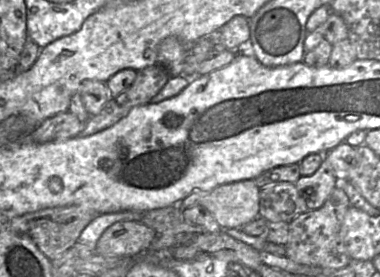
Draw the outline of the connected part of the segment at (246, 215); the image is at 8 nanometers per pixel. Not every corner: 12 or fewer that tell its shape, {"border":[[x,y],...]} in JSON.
{"border":[[253,179],[194,192],[180,208],[202,206],[222,229],[259,216]]}

